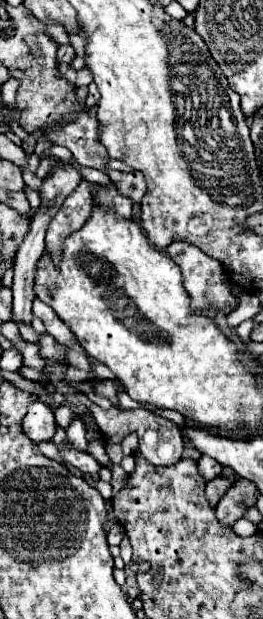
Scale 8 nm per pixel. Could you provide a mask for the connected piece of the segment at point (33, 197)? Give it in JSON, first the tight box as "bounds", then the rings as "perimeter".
{"bounds":[22,186,41,220],"perimeter":[[[28,186],[24,187],[24,193],[30,203],[31,210],[30,213],[23,214],[22,216],[29,220],[34,215],[36,208],[40,206],[41,199],[39,192],[30,189]]]}

